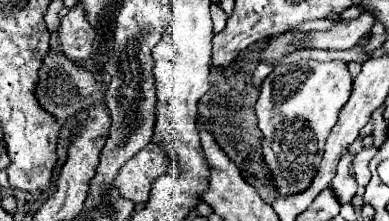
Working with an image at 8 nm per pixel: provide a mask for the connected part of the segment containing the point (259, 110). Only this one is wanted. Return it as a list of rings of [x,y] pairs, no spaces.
[[[300,60],[296,64],[280,64],[268,78],[262,82],[262,92],[256,102],[256,116],[258,128],[264,134],[264,160],[272,172],[272,178],[280,190],[280,194],[302,192],[316,176],[316,168],[322,160],[326,138],[332,126],[338,122],[338,114],[350,98],[352,92],[352,74],[348,72],[348,62],[334,60],[334,62],[318,62],[318,60]]]

